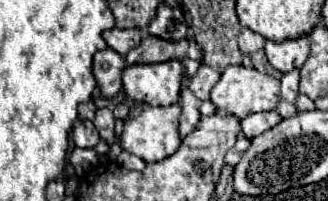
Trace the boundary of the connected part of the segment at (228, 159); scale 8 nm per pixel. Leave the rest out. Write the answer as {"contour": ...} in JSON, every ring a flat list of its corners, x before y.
{"contour":[[243,137,243,143,239,141,239,145,235,145,233,149,227,151,227,155,225,155,225,165,237,165,239,159,241,159,241,155,243,155,243,151,245,151,247,147,249,147,249,139]]}

